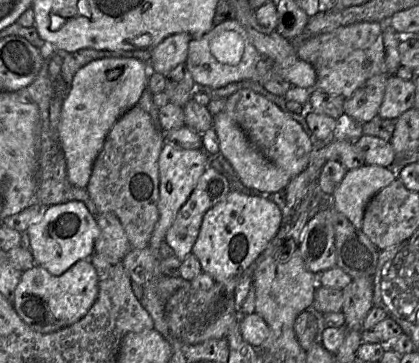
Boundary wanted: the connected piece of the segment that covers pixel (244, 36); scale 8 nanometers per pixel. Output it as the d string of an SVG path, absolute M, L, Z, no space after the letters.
M235 18L213 26L200 38L193 38L189 42L185 64L197 86L210 88L221 88L242 80L264 83L272 77L281 77L289 81L292 86L307 89L312 89L316 82L316 72L310 63L298 59L293 65L285 68L271 58L259 53L246 30Z

